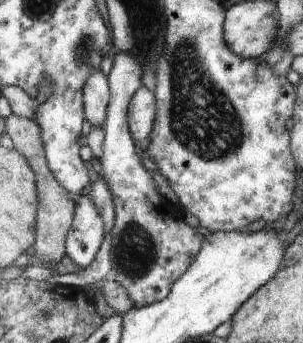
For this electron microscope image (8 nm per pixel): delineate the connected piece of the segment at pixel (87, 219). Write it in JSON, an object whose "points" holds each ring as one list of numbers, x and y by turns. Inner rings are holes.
{"points":[[91,195,80,197,74,213,73,228,67,236,67,255,71,261,85,269,97,255,104,238,104,219]]}

